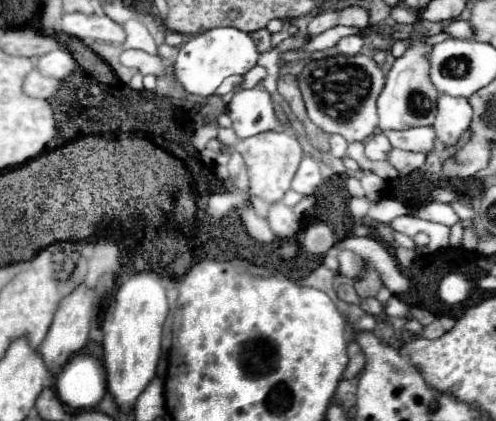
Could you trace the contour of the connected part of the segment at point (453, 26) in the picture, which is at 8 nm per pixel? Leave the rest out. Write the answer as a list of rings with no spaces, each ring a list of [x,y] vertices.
[[[462,19],[452,21],[444,31],[450,33],[452,37],[456,37],[456,39],[470,39],[474,35],[474,27],[470,27],[470,23],[462,21]]]

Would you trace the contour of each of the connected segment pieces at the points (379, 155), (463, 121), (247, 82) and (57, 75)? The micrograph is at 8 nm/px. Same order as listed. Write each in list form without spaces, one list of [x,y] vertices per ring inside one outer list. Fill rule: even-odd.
[[[376,133],[372,139],[366,139],[366,157],[368,159],[372,159],[372,161],[386,159],[386,155],[390,155],[390,151],[392,151],[392,147],[384,133]]]
[[[440,95],[438,115],[436,115],[436,121],[432,127],[434,127],[440,143],[450,147],[450,145],[460,143],[462,135],[470,127],[470,119],[472,119],[472,107],[470,107],[468,99]]]
[[[254,67],[244,75],[242,87],[258,87],[266,79],[266,71],[262,67]]]
[[[58,49],[58,51],[52,51],[52,53],[46,53],[38,59],[38,69],[42,75],[46,77],[52,77],[52,79],[66,79],[72,71],[74,71],[74,57],[70,55],[70,51],[66,49]]]

